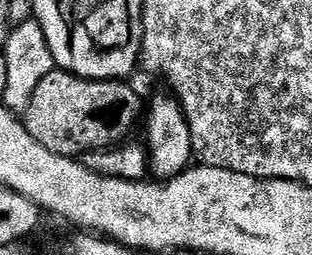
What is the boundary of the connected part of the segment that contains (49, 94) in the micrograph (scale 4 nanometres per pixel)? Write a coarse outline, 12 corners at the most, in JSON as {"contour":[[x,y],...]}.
{"contour":[[54,69],[25,126],[83,157],[124,142],[145,103],[130,82]]}

